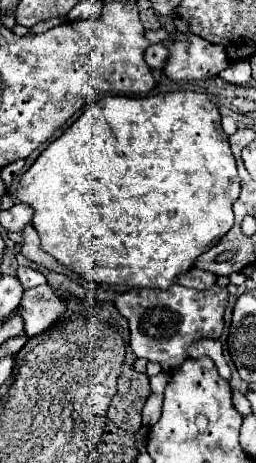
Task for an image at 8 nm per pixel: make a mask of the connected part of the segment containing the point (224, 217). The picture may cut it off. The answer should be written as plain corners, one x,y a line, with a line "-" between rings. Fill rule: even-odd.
170,91
148,95
147,97
128,97
126,95
106,95
100,101
87,105
82,113
56,141
52,141
34,165
20,177
16,197
30,207
34,207
32,227
40,235
40,247
50,253
62,265
74,269
80,276
100,285
126,285
126,287
154,287
154,289
168,289
176,275
188,271
196,257
204,251
212,249
220,237
232,229
234,225
234,211
232,205
240,195
240,177
236,169
236,159
228,145
228,135
220,125
218,107
204,95
196,91

